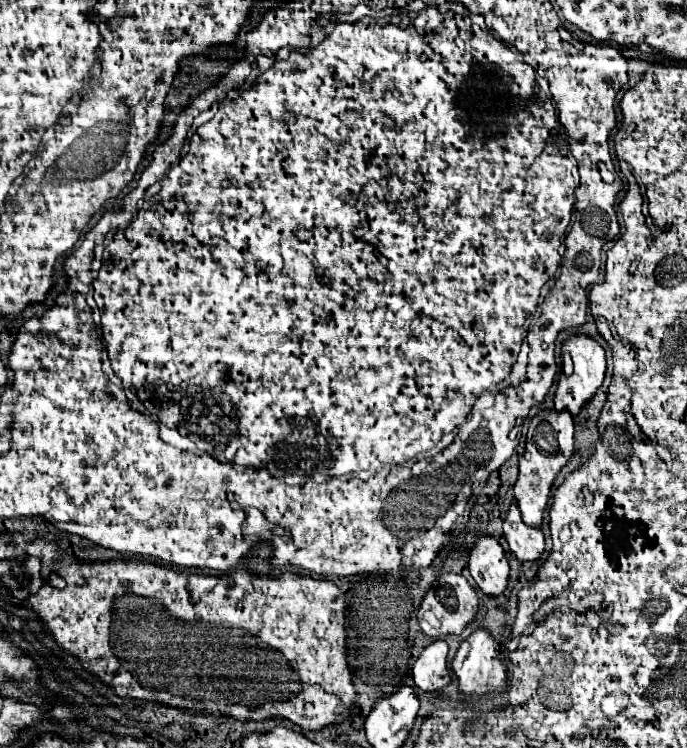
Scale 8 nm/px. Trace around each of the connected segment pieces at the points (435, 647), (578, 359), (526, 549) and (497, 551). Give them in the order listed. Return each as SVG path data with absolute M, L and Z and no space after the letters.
M444 641L430 643L422 651L422 655L418 657L418 661L414 663L414 669L412 669L416 687L426 693L444 689L450 683L446 661L448 661L448 645Z
M576 335L576 337L570 337L566 343L564 343L564 349L570 353L572 357L572 363L574 363L574 369L570 375L560 375L558 379L558 387L556 387L556 397L554 397L554 409L556 411L568 411L572 417L576 417L584 405L588 401L592 401L592 397L596 395L598 387L602 385L604 381L604 373L606 373L606 355L604 355L604 349L590 337L586 335Z
M516 503L510 507L508 517L504 521L504 535L510 545L512 555L526 563L526 561L538 561L544 555L544 535L540 529L526 527Z
M478 537L470 551L470 575L488 597L500 597L508 585L508 559L494 537Z

